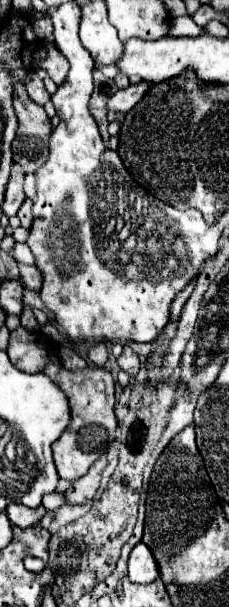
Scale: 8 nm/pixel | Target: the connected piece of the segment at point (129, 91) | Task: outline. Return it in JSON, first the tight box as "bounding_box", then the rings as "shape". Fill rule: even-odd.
{"bounding_box":[108,81,152,111],"shape":[[[140,81],[136,85],[130,85],[126,89],[118,89],[112,97],[110,97],[110,103],[108,103],[108,109],[114,109],[114,111],[130,111],[146,93],[148,89],[152,87],[150,81]]]}

